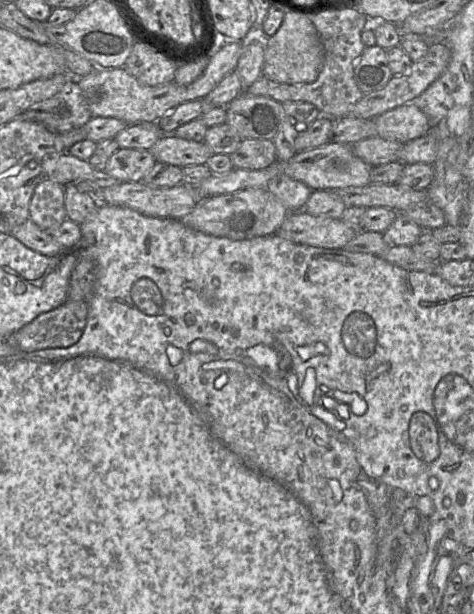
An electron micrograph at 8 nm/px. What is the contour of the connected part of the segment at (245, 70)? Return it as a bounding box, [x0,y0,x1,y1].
[234,25,264,90]

